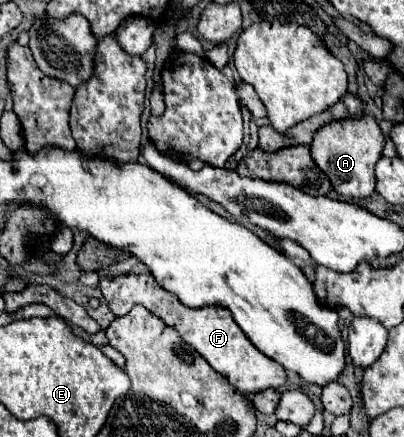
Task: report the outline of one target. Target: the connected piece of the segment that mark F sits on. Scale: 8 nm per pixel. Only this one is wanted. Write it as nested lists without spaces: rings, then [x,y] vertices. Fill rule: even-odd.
[[[130,274],[130,276],[116,276],[116,278],[102,278],[100,280],[102,294],[110,306],[110,310],[116,316],[124,316],[132,306],[142,304],[152,314],[164,320],[170,328],[174,328],[180,338],[198,350],[198,354],[204,356],[204,360],[222,376],[230,380],[230,384],[240,390],[240,394],[256,394],[268,388],[280,388],[286,382],[286,372],[280,364],[276,364],[272,358],[264,356],[250,340],[248,336],[238,328],[232,314],[226,308],[220,306],[208,306],[200,310],[184,308],[176,296],[166,292],[156,284],[156,280],[150,274]]]

